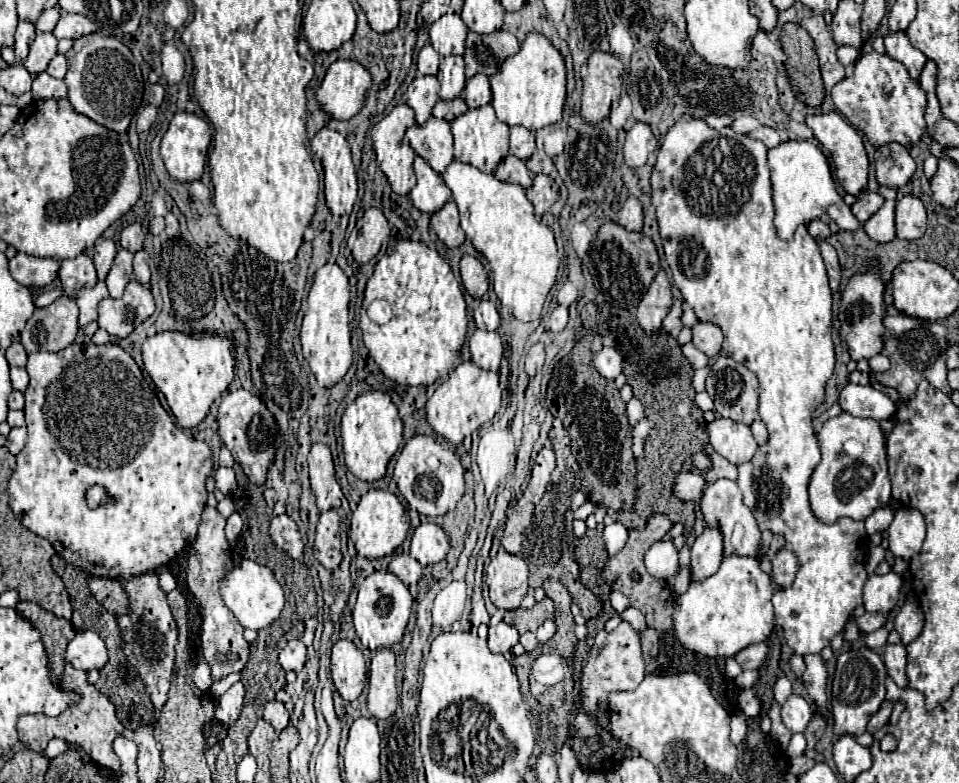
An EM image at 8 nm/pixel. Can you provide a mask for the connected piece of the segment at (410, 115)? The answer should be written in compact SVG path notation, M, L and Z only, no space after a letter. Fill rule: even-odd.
M398 104L388 116L384 116L378 124L374 124L374 128L370 130L372 142L374 142L374 152L376 152L376 160L380 170L384 172L384 176L388 178L388 184L392 188L392 192L396 192L398 196L406 196L410 194L410 190L416 184L414 178L414 170L412 170L412 162L414 162L414 150L404 142L404 134L410 126L414 126L414 110L408 104Z

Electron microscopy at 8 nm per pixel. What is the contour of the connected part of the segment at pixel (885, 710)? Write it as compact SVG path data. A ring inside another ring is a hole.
M884 700L882 702L882 706L880 706L880 710L870 718L870 722L868 722L868 732L870 734L874 734L874 732L878 732L886 722L888 722L888 718L890 718L890 712L892 712L892 702L888 702L888 700Z

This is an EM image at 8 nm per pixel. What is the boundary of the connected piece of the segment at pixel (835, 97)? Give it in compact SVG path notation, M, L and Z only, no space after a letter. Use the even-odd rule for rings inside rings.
M874 50L862 52L854 64L854 74L832 88L832 102L876 148L888 142L900 142L902 146L918 144L926 132L926 92L920 82L908 74L906 66L888 54Z

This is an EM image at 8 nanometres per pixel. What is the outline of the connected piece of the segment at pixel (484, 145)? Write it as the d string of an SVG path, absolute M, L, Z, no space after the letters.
M492 104L468 110L466 114L458 116L452 122L452 136L454 136L454 160L476 166L480 172L494 174L496 166L508 156L508 126L496 118Z

